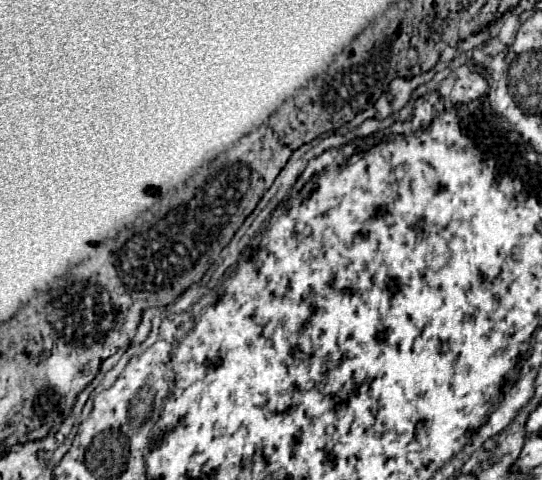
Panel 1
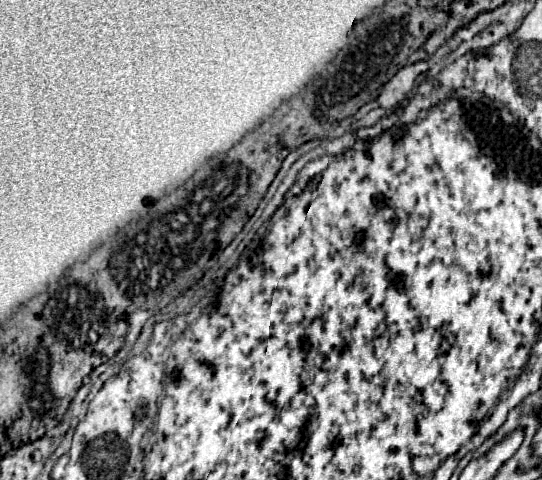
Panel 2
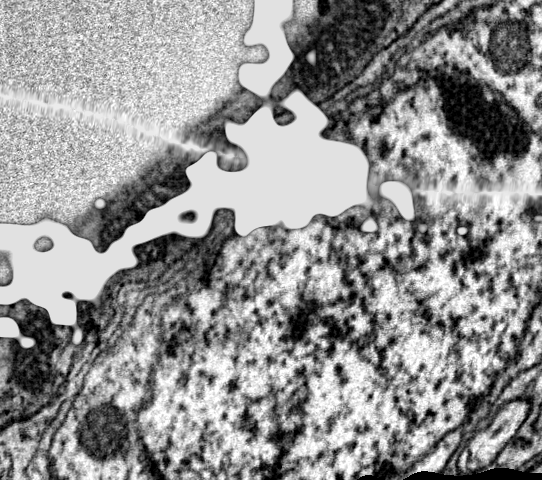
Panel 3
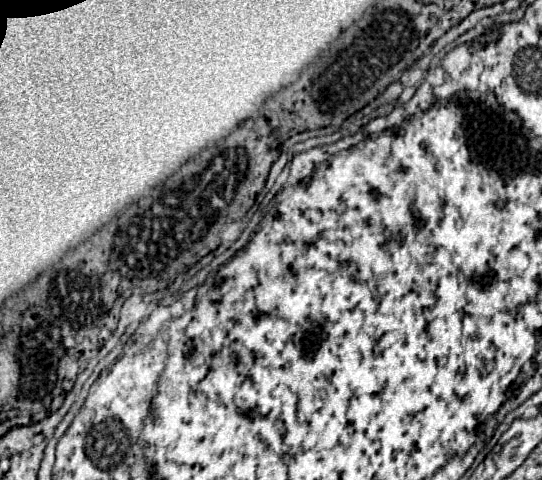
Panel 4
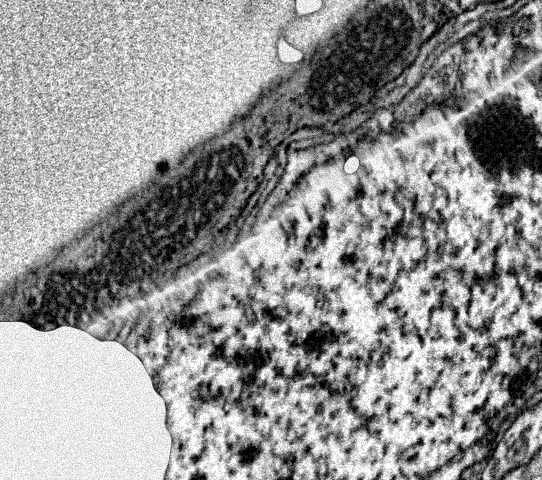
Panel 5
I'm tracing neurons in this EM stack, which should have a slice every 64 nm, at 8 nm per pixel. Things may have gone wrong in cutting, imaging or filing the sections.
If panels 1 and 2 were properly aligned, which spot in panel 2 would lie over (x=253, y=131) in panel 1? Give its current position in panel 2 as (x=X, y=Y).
(x=251, y=138)

